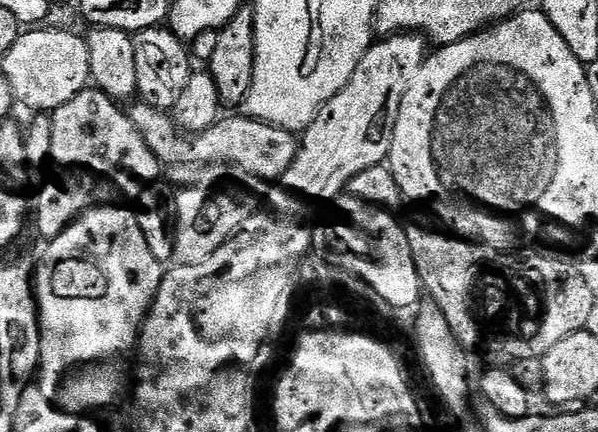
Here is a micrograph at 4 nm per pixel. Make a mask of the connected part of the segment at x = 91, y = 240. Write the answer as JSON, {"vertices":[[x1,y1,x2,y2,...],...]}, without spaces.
{"vertices":[[92,207,76,221,72,221,64,233,54,237,46,246,43,262,37,265,33,273,35,299,39,302,39,330,41,331,41,359,39,360,37,384,40,391,51,401,54,401,60,409,70,411,75,415,82,414,84,411,106,410,110,406,107,404,118,395,119,388,123,385,123,360,126,359,130,349,132,352,136,348,139,331,143,328,143,321,147,317,147,312,151,310,151,304,155,302,155,296,161,287,165,272,164,262,153,259,153,251,149,251,149,246,145,243,145,235,141,235,141,227,137,227,134,212,127,207,119,207,123,209,111,208]]}

